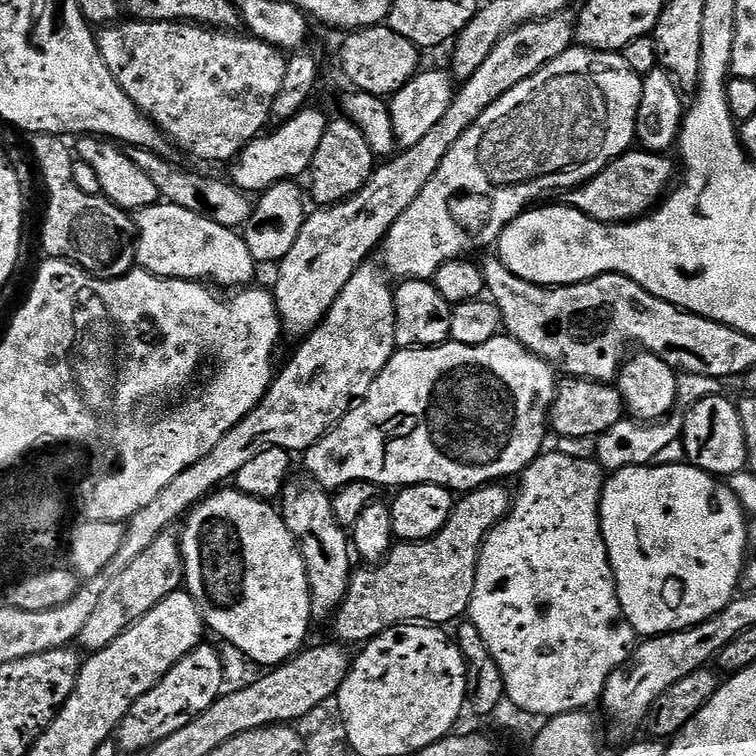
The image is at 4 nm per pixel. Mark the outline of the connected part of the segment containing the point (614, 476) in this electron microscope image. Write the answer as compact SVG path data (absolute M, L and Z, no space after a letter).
M687 462L662 463L613 471L600 494L600 529L616 579L618 602L630 626L644 638L692 628L721 612L737 595L748 549L750 524L744 521L744 508L727 483Z

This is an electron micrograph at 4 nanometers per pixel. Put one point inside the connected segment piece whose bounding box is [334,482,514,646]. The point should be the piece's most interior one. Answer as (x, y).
(432, 581)

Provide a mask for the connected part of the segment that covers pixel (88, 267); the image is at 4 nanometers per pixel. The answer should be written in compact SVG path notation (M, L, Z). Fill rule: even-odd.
M45 132L33 135L32 156L40 167L40 176L44 179L44 192L48 195L48 205L44 208L44 229L40 240L44 243L44 256L54 260L65 260L77 264L89 276L100 280L117 280L137 267L136 263L136 222L123 208L110 202L103 194L82 194L74 182L74 152L69 141L63 136L51 136Z

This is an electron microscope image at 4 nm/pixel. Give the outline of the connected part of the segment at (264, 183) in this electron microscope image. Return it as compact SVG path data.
M309 106L290 118L290 122L257 136L240 151L240 155L231 165L231 183L242 192L259 194L265 192L271 184L292 182L297 179L295 176L303 177L311 169L314 154L322 142L322 134L326 134L328 121L327 115L323 116L315 106Z

